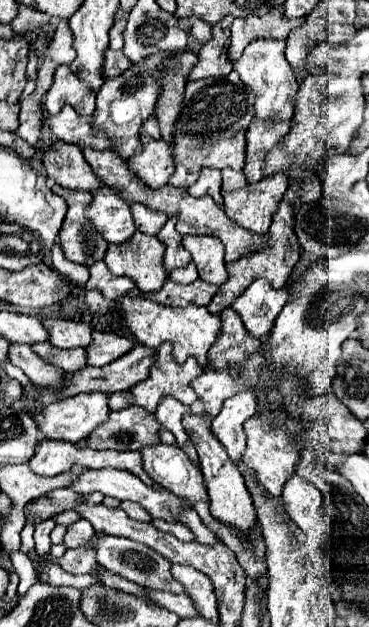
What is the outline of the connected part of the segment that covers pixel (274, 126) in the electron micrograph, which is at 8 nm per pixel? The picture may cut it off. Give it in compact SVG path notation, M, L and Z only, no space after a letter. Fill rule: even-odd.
M253 120L247 132L247 166L243 170L249 182L263 178L265 158L289 134L289 124L291 120Z

